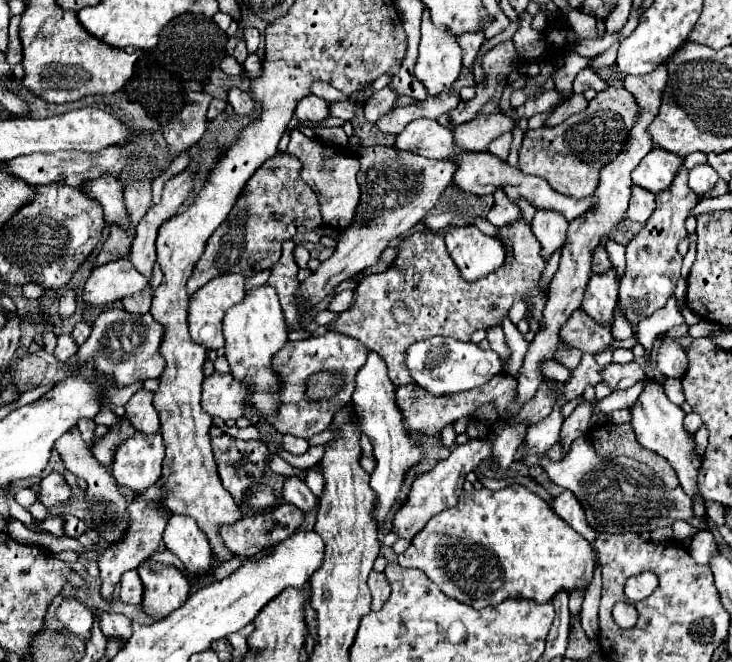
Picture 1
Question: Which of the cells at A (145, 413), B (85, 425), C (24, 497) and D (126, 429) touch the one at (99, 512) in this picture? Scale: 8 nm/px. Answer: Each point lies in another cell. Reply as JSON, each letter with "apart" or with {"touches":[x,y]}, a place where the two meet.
{"A":"apart","B":{"touches":[81,436]},"C":"apart","D":{"touches":[96,458]}}

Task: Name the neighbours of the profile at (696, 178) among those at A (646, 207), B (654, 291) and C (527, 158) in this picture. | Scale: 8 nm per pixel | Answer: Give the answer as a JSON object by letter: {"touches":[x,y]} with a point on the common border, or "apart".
{"A":"apart","B":{"touches":[689,185]},"C":"apart"}

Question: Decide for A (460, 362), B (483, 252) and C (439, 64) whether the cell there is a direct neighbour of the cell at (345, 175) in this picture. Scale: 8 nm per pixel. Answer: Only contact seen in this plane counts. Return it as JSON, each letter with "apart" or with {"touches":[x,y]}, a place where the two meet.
{"A":"apart","B":"apart","C":"apart"}

